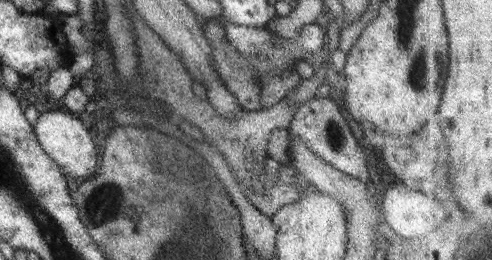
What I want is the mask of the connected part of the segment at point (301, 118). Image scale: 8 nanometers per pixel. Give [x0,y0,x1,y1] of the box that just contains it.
[287,96,369,183]

